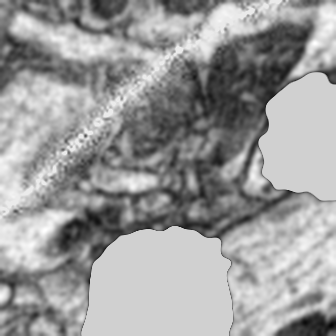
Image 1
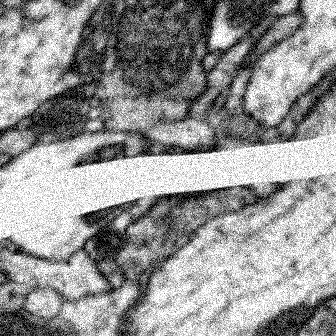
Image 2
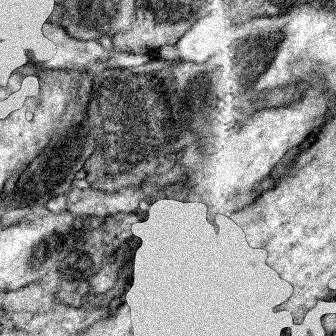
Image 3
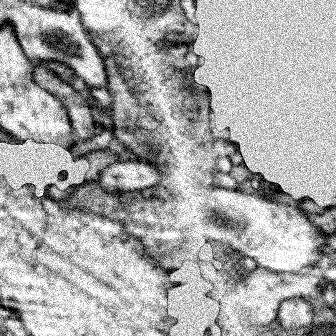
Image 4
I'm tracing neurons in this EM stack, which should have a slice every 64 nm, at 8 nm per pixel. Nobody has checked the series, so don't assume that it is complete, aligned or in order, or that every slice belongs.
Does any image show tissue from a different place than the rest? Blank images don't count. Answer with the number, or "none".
none

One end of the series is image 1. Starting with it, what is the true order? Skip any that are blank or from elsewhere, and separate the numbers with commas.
1, 3, 2, 4

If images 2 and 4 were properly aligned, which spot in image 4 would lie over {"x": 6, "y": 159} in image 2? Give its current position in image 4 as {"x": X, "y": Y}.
{"x": 323, "y": 222}

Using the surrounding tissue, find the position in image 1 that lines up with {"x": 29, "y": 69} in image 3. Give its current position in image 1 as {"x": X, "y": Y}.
{"x": 43, "y": 62}

